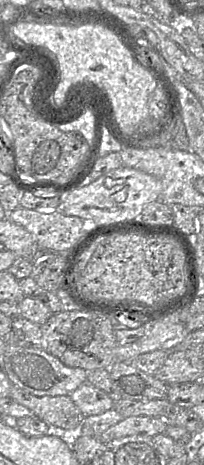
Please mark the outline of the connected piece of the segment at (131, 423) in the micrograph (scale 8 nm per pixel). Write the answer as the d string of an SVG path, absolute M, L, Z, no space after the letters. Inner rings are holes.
M131 416L125 417L116 425L107 429L101 439L106 444L114 439L132 435L146 435L154 437L164 434L169 425L166 419L152 416Z

